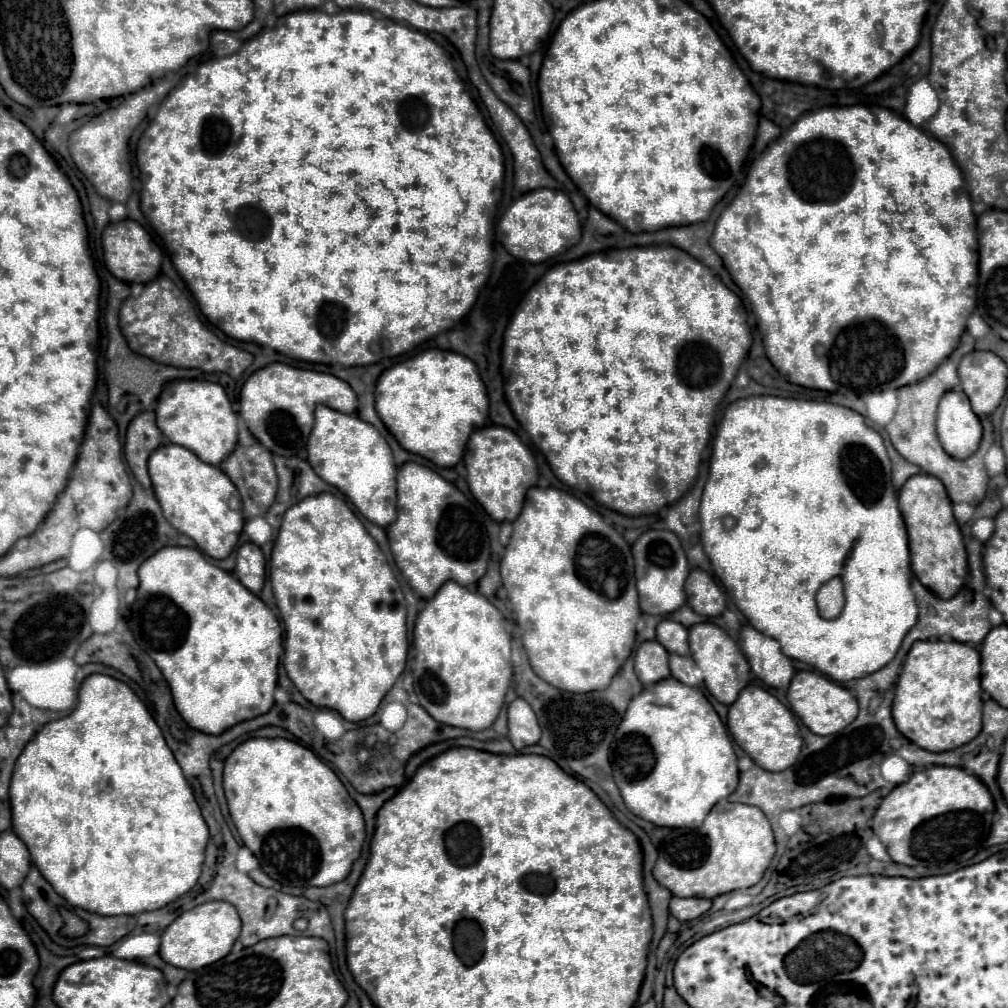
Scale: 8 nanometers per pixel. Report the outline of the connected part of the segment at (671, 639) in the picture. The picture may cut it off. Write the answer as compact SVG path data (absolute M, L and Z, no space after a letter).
M664 619L656 627L656 641L676 655L688 655L688 629L682 623Z

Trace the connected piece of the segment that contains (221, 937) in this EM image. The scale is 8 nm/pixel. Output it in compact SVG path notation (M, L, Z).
M208 901L190 911L184 911L174 923L170 923L162 933L160 957L172 967L198 971L226 957L240 935L240 917L234 905L226 901Z

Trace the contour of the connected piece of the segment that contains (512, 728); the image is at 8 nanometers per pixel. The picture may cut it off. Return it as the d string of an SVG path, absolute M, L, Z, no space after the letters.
M516 697L508 705L508 737L512 745L520 751L528 745L538 743L540 735L540 725L532 707L522 697Z

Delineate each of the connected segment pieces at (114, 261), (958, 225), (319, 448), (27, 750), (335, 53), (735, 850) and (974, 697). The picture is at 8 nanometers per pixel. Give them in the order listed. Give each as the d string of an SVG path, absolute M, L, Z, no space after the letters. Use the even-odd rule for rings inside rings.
M132 219L110 223L102 233L102 249L104 249L104 263L108 271L126 283L148 283L160 273L162 251L158 243L150 237L150 233Z
M826 107L820 111L804 113L798 121L794 121L794 125L750 165L746 185L716 221L710 245L722 257L734 283L748 297L770 363L790 383L808 389L862 395L884 389L900 389L904 385L916 383L930 375L958 347L960 335L966 329L966 321L976 307L976 215L972 211L970 197L964 193L962 173L950 151L936 137L922 133L903 116L882 107Z
M318 405L314 429L308 437L308 463L326 483L338 487L368 521L380 527L388 527L394 521L394 477L398 469L386 439L374 425L356 415L346 415L326 405Z
M92 673L82 681L80 693L78 693L78 705L74 713L46 723L24 747L20 757L16 759L14 773L10 779L10 807L12 807L12 827L14 833L24 841L24 845L30 851L32 863L38 867L42 877L50 881L54 891L64 897L72 907L80 907L84 911L92 911L98 915L138 915L144 911L156 911L180 895L188 893L200 873L202 873L202 863L204 863L204 851L206 843L210 839L208 825L202 817L202 811L194 799L194 791L188 785L182 767L174 759L172 749L168 747L158 723L150 715L146 703L140 701L140 697L122 681L102 675L102 673Z
M310 9L310 11L286 13L286 15L278 17L272 27L264 27L258 35L244 41L242 47L234 55L208 59L206 63L202 63L198 67L198 71L194 75L186 77L178 87L174 87L168 93L168 97L162 101L156 117L138 141L136 159L138 159L138 167L140 167L140 175L142 175L142 195L140 195L142 197L142 213L146 215L146 219L154 227L154 231L160 235L162 243L166 245L166 251L170 253L176 271L188 283L190 291L194 293L194 297L198 301L200 311L206 315L206 319L212 325L222 329L232 339L256 341L258 345L268 345L268 347L272 347L280 353L286 353L292 359L300 359L300 361L326 363L326 365L340 363L340 365L346 365L346 367L370 365L370 363L376 363L384 357L398 357L402 353L408 353L416 345L424 343L426 339L430 339L430 337L434 337L442 331L448 331L454 323L458 323L470 311L470 307L474 305L482 285L486 283L486 279L490 275L493 251L492 228L490 228L492 211L496 211L498 199L502 197L502 179L504 179L502 149L500 149L498 141L494 139L492 131L488 129L488 125L484 123L482 115L478 117L478 107L472 101L470 93L466 91L462 79L454 71L450 57L444 53L444 49L438 43L434 43L426 33L422 33L418 29L412 29L412 27L406 27L406 25L400 25L400 23L392 23L392 21L382 21L382 19L386 19L386 17L380 17L380 15L374 15L374 13L367 11L350 11L350 9L342 9L342 11L332 13L332 15L328 15L320 9L318 11Z
M718 801L704 823L694 829L672 829L660 845L660 857L654 867L654 879L676 897L714 899L722 893L748 889L756 885L776 853L774 833L766 815L744 803Z
M916 641L896 685L892 717L898 731L926 751L948 751L972 741L982 729L980 653L958 641Z

